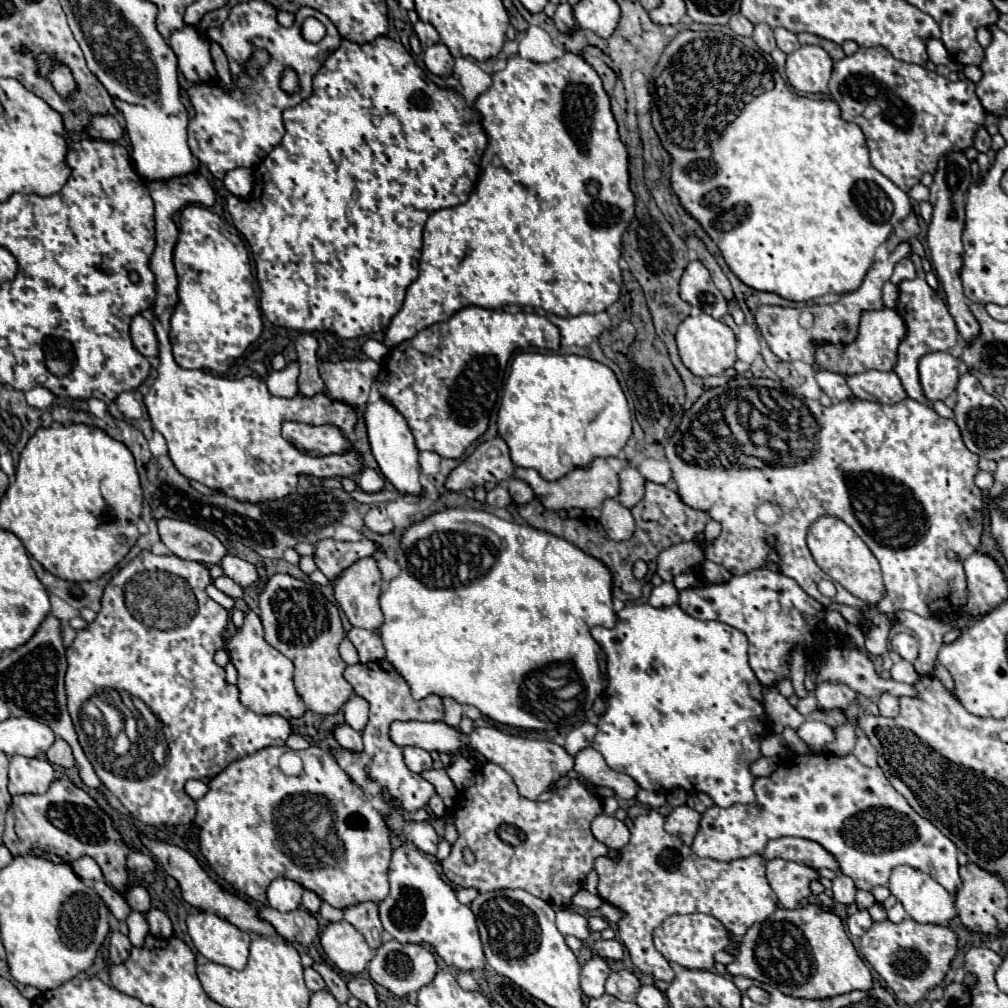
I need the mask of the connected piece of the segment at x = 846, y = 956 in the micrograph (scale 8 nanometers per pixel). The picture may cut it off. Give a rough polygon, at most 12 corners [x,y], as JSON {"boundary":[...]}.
{"boundary":[[818,904],[752,924],[728,974],[796,998],[870,990]]}

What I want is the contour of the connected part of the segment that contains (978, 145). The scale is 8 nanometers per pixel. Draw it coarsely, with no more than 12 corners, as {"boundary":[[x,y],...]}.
{"boundary":[[984,126],[976,130],[974,148],[978,152],[990,150],[990,134]]}

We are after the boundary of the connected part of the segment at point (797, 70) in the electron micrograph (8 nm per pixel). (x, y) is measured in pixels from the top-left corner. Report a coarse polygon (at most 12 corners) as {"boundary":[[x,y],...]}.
{"boundary":[[800,46],[786,60],[788,82],[826,94],[832,58],[820,46]]}

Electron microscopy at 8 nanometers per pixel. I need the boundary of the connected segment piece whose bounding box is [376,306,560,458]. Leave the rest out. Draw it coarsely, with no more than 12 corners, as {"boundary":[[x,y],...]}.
{"boundary":[[466,306],[376,376],[418,450],[478,440],[516,350],[558,350],[540,314]]}

